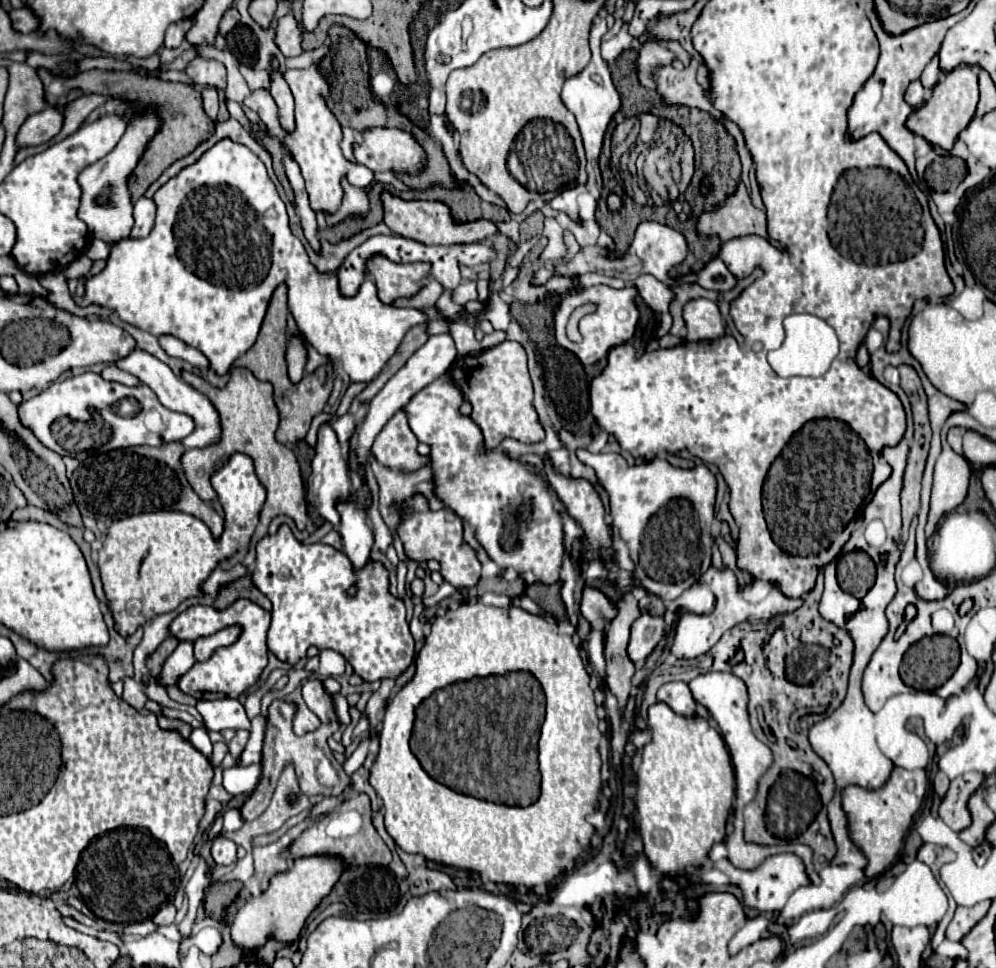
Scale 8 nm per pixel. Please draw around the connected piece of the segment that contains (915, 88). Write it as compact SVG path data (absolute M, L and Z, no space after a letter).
M911 81L907 93L905 93L905 101L911 105L911 107L919 107L923 103L923 85L921 81Z

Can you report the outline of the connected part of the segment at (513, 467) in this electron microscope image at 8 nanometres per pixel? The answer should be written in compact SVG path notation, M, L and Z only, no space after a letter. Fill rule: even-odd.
M447 373L415 393L415 397L411 397L411 401L403 407L415 437L431 447L429 467L433 469L433 493L475 529L475 539L487 551L489 559L501 567L501 571L513 567L519 575L531 571L543 585L557 583L567 549L563 543L561 515L553 507L553 487L547 483L541 469L521 463L505 451L485 449L481 429L471 417L459 413L461 399L461 389ZM509 503L531 505L529 521L523 537L519 537L519 549L515 549L515 553L503 553L503 549L499 549L503 507Z

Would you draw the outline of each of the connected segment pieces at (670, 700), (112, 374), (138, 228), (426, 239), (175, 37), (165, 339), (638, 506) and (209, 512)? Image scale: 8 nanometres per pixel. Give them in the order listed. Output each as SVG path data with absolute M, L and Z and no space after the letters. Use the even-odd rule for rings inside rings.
M665 683L657 691L657 699L665 701L679 715L695 713L695 699L685 683Z
M107 365L101 375L103 375L103 379L107 379L107 381L117 381L117 383L123 383L123 385L139 385L139 383L141 383L135 375L127 373L127 371L123 371L123 369L115 367L115 365Z
M141 197L135 203L133 217L135 217L135 225L133 225L131 237L133 239L147 237L149 231L151 231L151 227L153 227L153 223L155 223L155 201L147 199L147 197Z
M383 193L383 205L385 205L385 225L407 239L419 241L423 245L457 245L457 243L479 243L487 239L489 235L497 233L497 225L493 221L475 221L475 223L461 223L457 225L451 219L449 207L439 201L403 201L391 193Z
M183 19L183 21L177 21L177 23L169 25L169 29L167 29L167 33L165 33L165 47L167 47L167 49L179 47L191 27L193 27L193 21L191 21L191 19Z
M161 335L159 337L159 345L171 355L171 357L179 357L189 361L191 365L199 367L199 369L209 369L209 361L203 357L203 353L199 353L195 347L183 343L181 339L173 337L173 335Z
M577 449L579 461L591 465L601 481L601 485L609 493L611 501L611 517L613 525L619 529L621 539L629 545L631 561L635 565L635 579L641 587L645 587L649 593L659 595L665 601L677 599L685 589L689 589L693 583L699 581L699 577L711 567L711 521L715 513L715 477L705 467L699 465L695 469L679 469L667 463L667 459L653 459L651 463L641 463L629 467L625 459L617 453L597 453L593 455L588 450ZM677 503L689 503L683 507L675 507ZM673 529L677 531L675 545L673 545Z
M177 441L159 445L159 447L127 447L127 449L115 449L115 451L107 451L107 453L95 453L89 455L71 475L71 489L73 489L73 499L81 511L83 517L93 517L105 523L129 517L131 513L145 513L145 511L161 511L161 507L165 509L175 509L175 511L185 511L191 513L195 517L199 517L215 537L219 537L223 533L223 517L205 501L199 499L199 495L191 489L191 485L185 479L183 467L179 465L181 453L185 451L185 447Z

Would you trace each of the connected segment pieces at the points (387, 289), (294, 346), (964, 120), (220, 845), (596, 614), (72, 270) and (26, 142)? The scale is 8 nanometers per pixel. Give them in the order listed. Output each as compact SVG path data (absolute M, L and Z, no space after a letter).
M381 255L371 257L367 269L369 275L373 275L375 279L375 285L379 289L379 299L383 303L393 303L399 297L413 297L429 273L427 263L397 265Z
M289 337L289 347L287 347L287 365L289 365L289 377L293 383L301 381L305 375L305 359L307 351L303 345L301 337Z
M959 65L951 73L945 75L943 81L939 81L933 89L931 99L921 107L915 109L907 119L907 129L915 135L921 135L933 145L939 145L945 151L951 151L957 135L969 125L969 121L975 115L979 101L979 89L977 89L977 73L969 65Z
M219 835L213 845L211 845L211 855L215 859L217 865L231 865L237 861L237 853L235 853L235 843L223 835Z
M585 587L581 599L581 615L591 623L593 629L605 629L605 625L617 615L611 601L597 589Z
M81 255L71 265L67 265L67 269L63 269L63 273L67 279L79 279L79 277L85 277L89 273L91 265L93 265L93 261L87 255Z
M47 107L39 113L33 113L25 119L21 125L17 143L21 147L37 147L41 143L51 141L63 127L63 109L59 107Z

